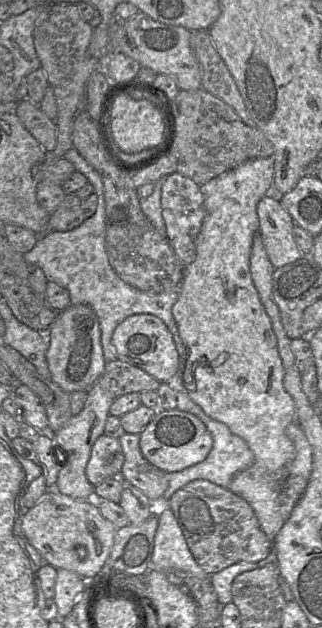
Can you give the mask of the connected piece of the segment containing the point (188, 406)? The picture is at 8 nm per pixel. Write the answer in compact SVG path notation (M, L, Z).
M176 385L175 388L177 391L177 409L191 413L199 418L211 434L213 445L209 454L202 462L181 471L166 473L169 484L158 503L159 507L167 507L167 502L175 491L196 479L208 480L218 486L227 488L237 473L248 469L254 462L254 454L242 438L233 434L226 424L207 416L204 411L190 399L188 394L180 385Z

